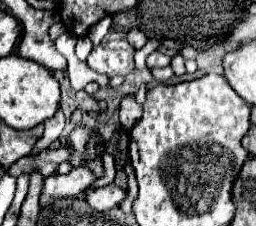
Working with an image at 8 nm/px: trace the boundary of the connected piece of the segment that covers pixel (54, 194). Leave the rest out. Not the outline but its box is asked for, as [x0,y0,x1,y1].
[41,168,97,204]

